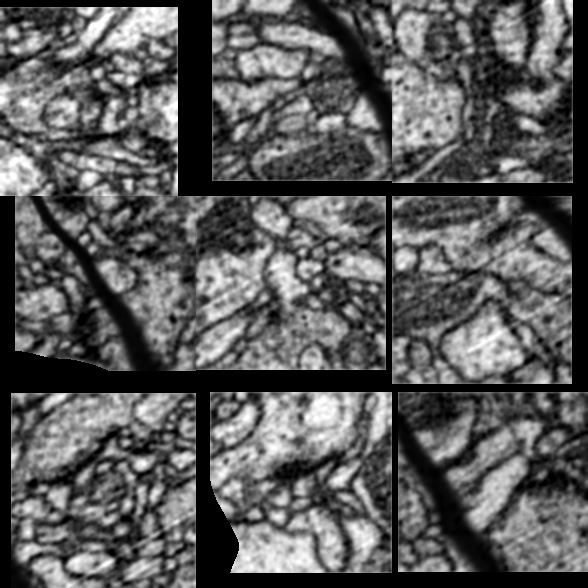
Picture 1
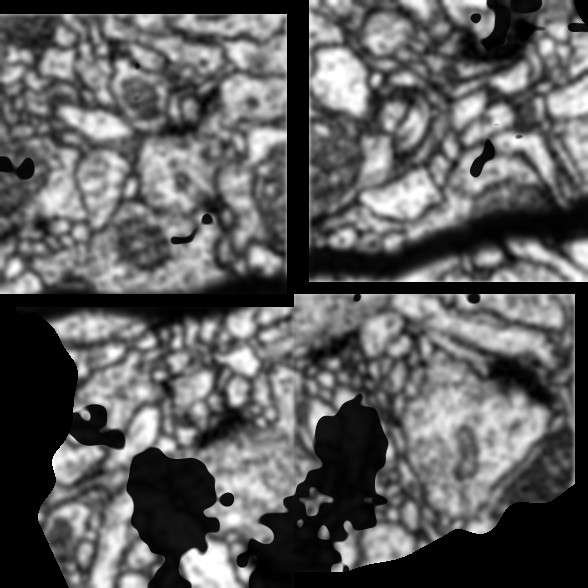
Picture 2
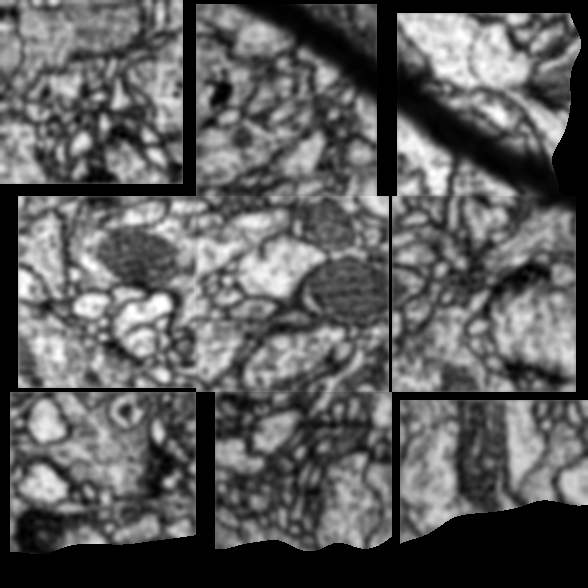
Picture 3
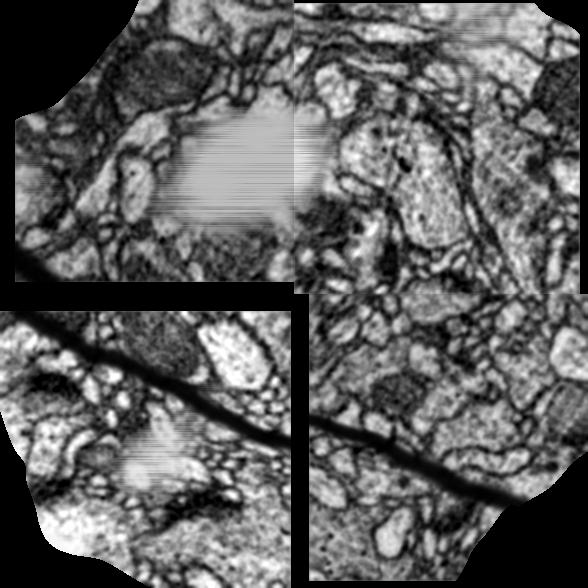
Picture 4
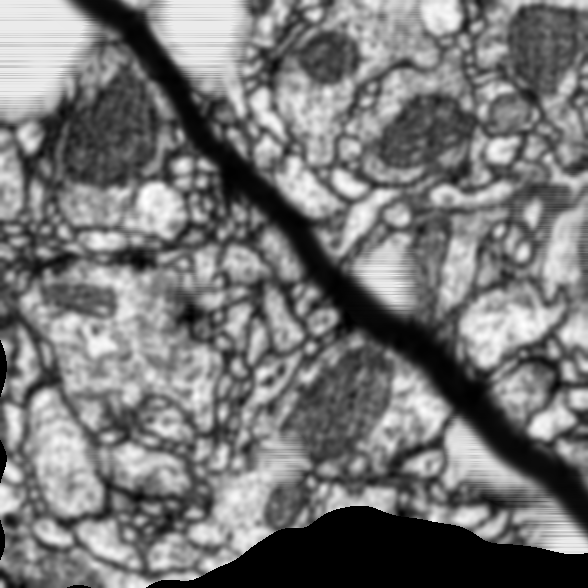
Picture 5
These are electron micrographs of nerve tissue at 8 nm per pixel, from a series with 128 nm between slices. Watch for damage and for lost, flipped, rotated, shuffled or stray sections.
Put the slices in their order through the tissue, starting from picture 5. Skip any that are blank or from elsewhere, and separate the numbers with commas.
5, 2, 1, 4, 3

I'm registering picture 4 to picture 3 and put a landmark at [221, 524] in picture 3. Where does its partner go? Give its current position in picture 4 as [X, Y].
[169, 531]

